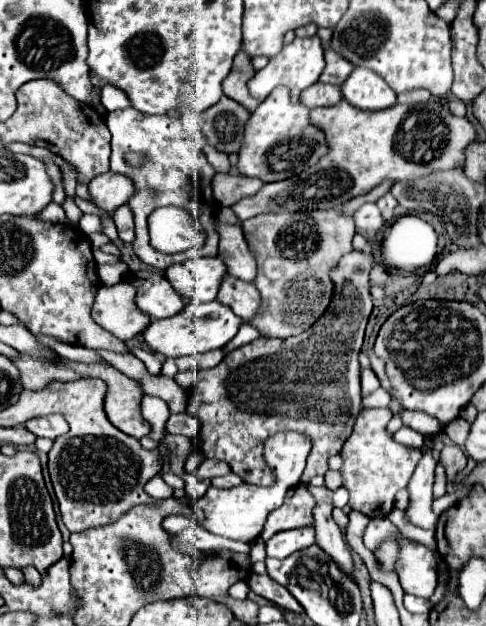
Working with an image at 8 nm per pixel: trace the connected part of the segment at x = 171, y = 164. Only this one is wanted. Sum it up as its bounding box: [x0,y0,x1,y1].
[107,107,201,271]

